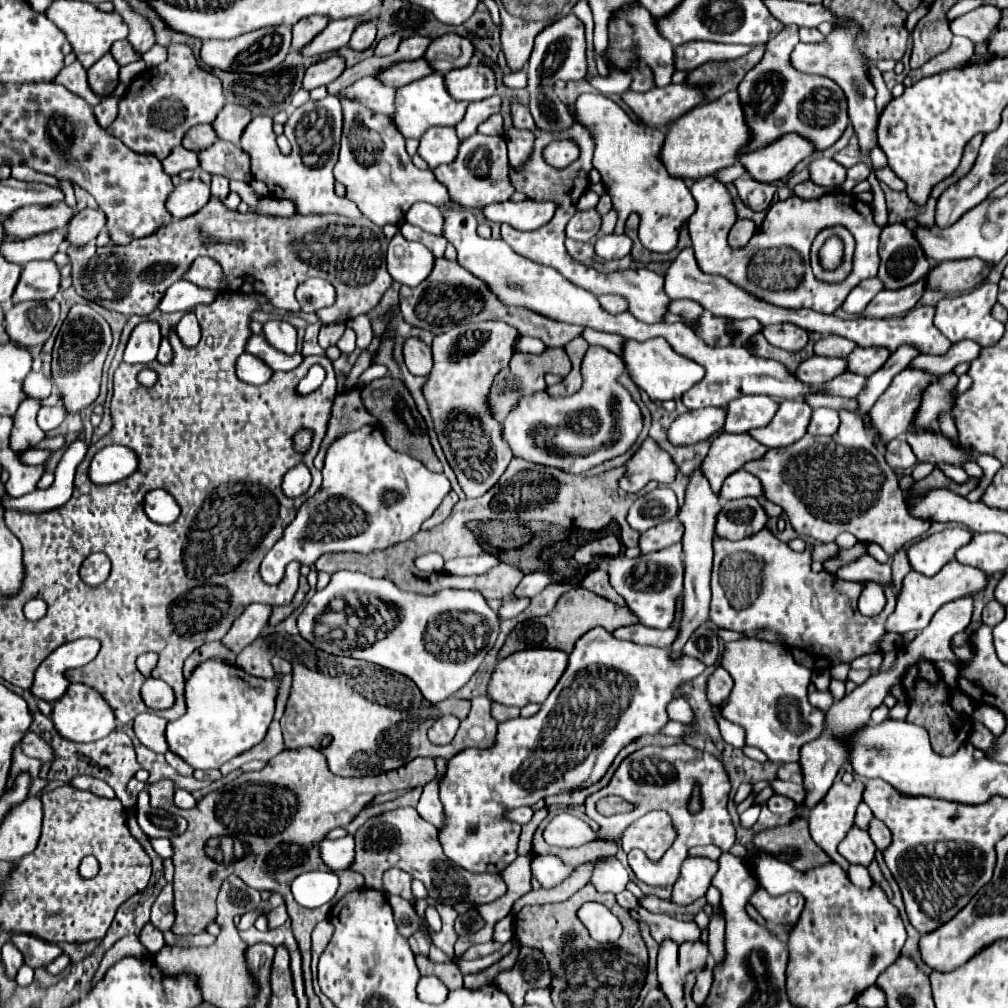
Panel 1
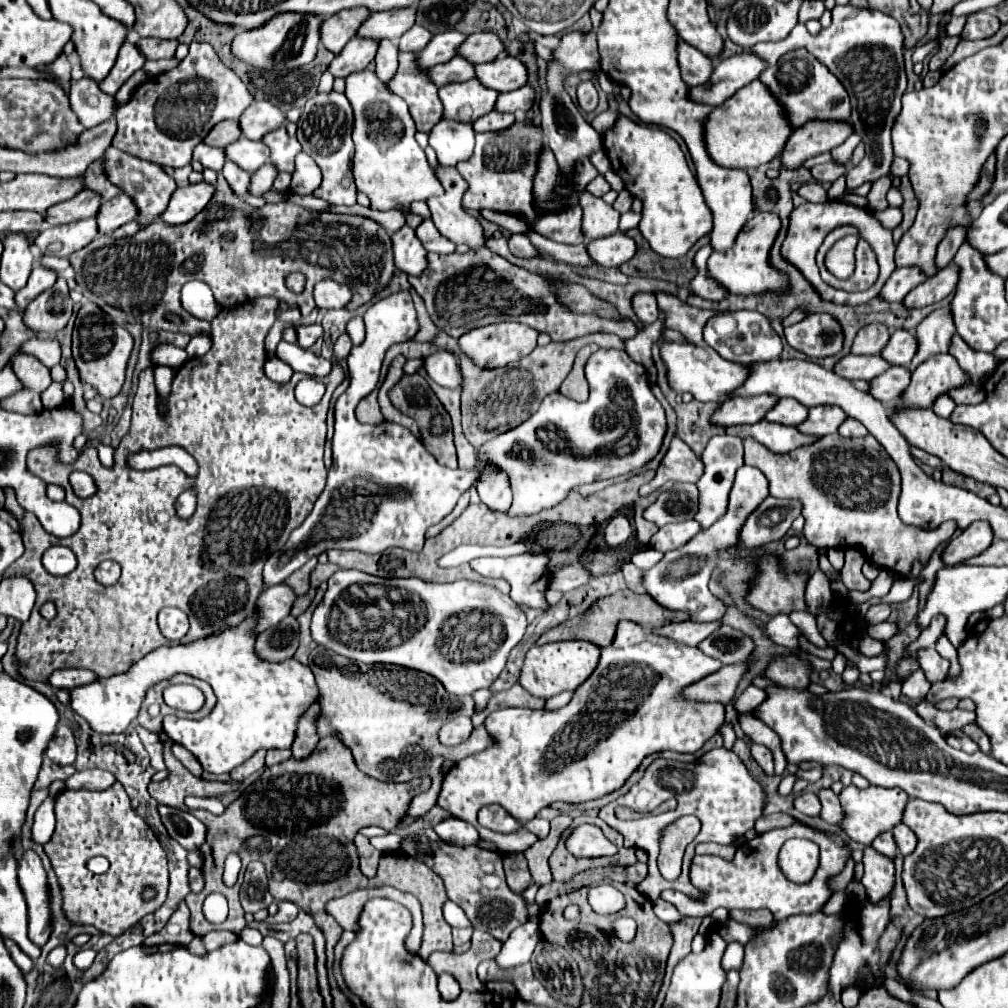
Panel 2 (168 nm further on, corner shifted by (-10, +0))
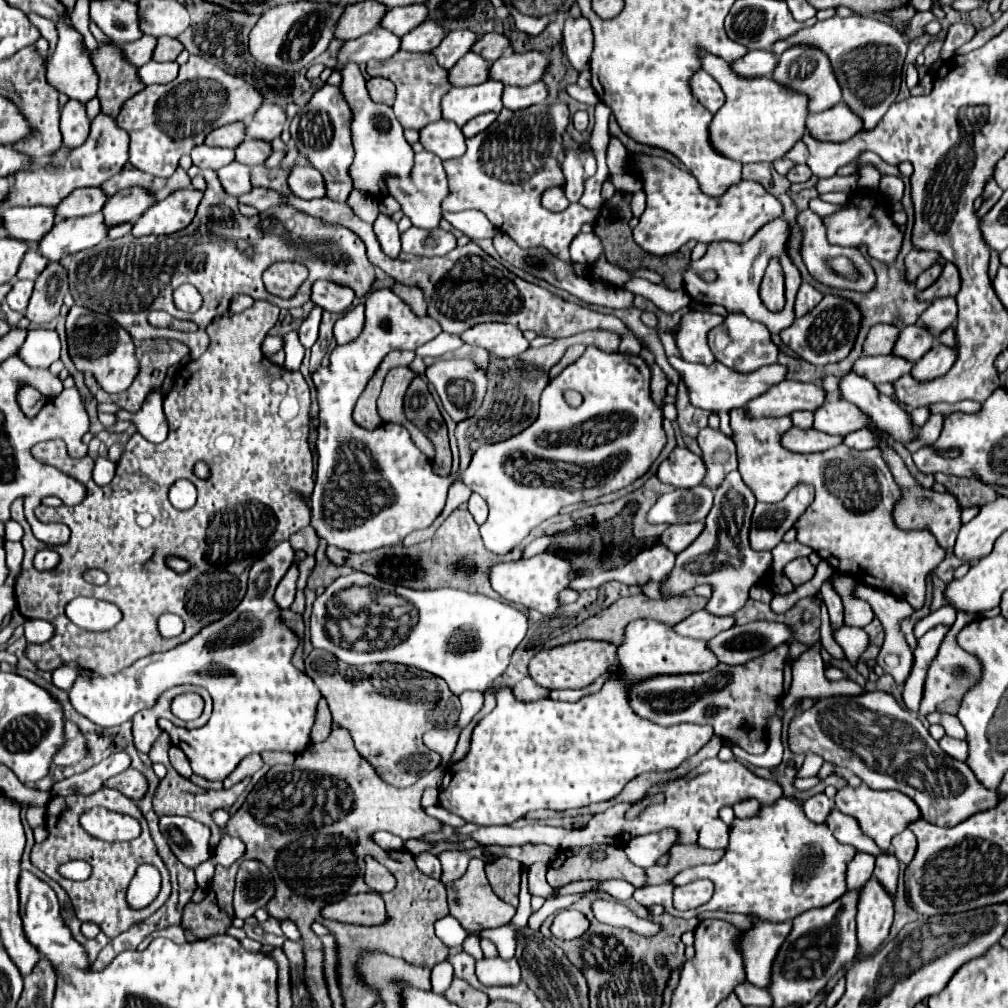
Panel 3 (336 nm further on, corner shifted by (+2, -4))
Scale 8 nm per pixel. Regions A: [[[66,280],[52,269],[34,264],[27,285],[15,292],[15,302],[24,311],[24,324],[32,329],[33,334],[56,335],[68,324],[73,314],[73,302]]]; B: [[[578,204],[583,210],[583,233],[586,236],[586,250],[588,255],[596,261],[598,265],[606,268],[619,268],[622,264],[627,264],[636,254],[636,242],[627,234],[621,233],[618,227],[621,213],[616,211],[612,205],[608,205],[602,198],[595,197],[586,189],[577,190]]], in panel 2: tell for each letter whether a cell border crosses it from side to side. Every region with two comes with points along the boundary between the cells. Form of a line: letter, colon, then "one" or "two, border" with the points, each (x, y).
A: two, border (58, 275), (55, 282), (36, 296), (25, 307), (24, 311)
B: two, border (617, 231), (602, 236), (587, 240)

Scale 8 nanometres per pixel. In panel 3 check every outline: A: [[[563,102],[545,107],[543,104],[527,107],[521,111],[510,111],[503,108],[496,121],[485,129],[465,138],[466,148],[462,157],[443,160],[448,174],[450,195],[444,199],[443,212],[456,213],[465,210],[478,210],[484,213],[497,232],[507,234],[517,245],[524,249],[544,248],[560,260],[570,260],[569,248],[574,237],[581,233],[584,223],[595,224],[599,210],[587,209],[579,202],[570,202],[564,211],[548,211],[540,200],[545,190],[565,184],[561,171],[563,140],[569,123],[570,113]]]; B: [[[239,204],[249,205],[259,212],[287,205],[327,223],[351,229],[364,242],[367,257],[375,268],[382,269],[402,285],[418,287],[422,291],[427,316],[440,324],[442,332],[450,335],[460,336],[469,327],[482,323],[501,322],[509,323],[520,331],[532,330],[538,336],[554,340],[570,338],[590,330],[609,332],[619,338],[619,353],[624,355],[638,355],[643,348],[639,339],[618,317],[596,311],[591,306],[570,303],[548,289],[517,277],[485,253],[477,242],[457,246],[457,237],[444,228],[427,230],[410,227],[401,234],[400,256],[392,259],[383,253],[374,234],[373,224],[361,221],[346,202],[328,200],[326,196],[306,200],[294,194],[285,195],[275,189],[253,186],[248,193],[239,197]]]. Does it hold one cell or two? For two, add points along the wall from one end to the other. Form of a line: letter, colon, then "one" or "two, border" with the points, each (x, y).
A: one
B: two, border (457, 246), (445, 254), (430, 257), (402, 252)

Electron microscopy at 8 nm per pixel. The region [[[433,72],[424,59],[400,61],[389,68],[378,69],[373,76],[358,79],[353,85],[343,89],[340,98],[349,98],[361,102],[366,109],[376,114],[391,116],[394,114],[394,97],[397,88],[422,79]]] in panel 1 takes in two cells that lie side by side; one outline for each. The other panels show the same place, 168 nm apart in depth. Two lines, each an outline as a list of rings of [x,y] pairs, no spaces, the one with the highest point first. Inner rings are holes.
[[[420,58],[412,61],[400,61],[397,64],[389,65],[389,68],[378,69],[374,75],[378,82],[397,89],[417,81],[417,79],[422,79],[432,72],[433,69],[428,62]]]
[[[375,75],[358,79],[353,85],[343,89],[340,98],[349,98],[354,102],[361,102],[366,109],[373,110],[376,114],[391,116],[394,114],[394,97],[397,89],[378,82]]]

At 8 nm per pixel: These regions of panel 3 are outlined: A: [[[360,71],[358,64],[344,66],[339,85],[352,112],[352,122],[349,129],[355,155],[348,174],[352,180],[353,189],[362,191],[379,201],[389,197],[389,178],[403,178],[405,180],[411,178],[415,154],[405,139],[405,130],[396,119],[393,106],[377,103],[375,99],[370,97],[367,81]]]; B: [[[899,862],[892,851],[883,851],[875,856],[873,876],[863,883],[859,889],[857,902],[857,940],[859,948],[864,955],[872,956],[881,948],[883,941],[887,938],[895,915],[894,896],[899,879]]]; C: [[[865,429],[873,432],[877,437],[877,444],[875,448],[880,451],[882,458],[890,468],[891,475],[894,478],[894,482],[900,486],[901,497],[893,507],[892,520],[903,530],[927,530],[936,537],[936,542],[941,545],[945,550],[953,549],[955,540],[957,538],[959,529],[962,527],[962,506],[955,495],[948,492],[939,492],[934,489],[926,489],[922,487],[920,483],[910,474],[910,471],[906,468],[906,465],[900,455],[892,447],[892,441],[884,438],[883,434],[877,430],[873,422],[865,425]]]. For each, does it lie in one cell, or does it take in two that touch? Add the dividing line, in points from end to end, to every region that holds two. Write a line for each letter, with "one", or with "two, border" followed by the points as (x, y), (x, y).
A: one
B: two, border (873, 875), (883, 886), (893, 897)
C: one

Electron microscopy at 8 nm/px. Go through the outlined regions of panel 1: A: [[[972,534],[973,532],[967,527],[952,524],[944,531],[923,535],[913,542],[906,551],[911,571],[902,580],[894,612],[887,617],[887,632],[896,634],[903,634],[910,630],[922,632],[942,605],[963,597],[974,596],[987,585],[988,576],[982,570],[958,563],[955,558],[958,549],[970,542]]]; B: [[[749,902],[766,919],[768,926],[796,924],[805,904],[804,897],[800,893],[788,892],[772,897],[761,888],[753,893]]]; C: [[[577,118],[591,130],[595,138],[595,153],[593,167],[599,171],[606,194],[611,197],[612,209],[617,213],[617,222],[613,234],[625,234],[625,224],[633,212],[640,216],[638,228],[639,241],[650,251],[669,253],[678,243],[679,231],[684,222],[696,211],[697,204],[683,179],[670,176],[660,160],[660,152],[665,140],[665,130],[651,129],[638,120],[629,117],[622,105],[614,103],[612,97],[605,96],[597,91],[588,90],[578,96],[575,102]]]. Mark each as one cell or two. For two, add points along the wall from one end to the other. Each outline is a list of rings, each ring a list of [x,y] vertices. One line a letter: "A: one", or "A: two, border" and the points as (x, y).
A: two, border (955, 558), (951, 559), (932, 576), (926, 576), (921, 572), (911, 570)
B: one
C: one

